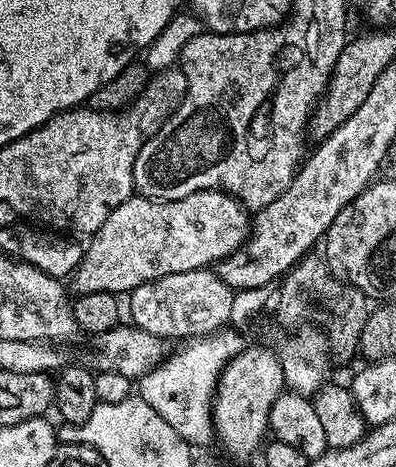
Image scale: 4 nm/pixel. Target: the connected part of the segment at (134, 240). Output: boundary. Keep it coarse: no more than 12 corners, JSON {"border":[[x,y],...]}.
{"border":[[224,190],[132,196],[85,243],[73,293],[126,296],[213,267],[252,218]]}

